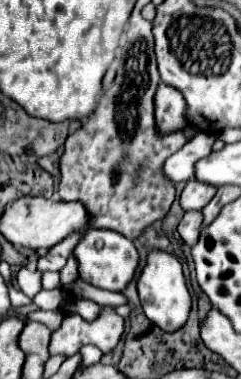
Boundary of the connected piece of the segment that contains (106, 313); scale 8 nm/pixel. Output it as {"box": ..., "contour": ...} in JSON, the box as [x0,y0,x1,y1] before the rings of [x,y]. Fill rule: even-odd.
{"box":[49,306,123,356],"contour":[[[103,306],[101,316],[93,322],[83,320],[79,314],[67,314],[61,328],[51,334],[49,352],[51,356],[73,356],[85,344],[95,344],[101,348],[101,352],[111,352],[117,346],[123,330],[123,318],[109,306]]]}

